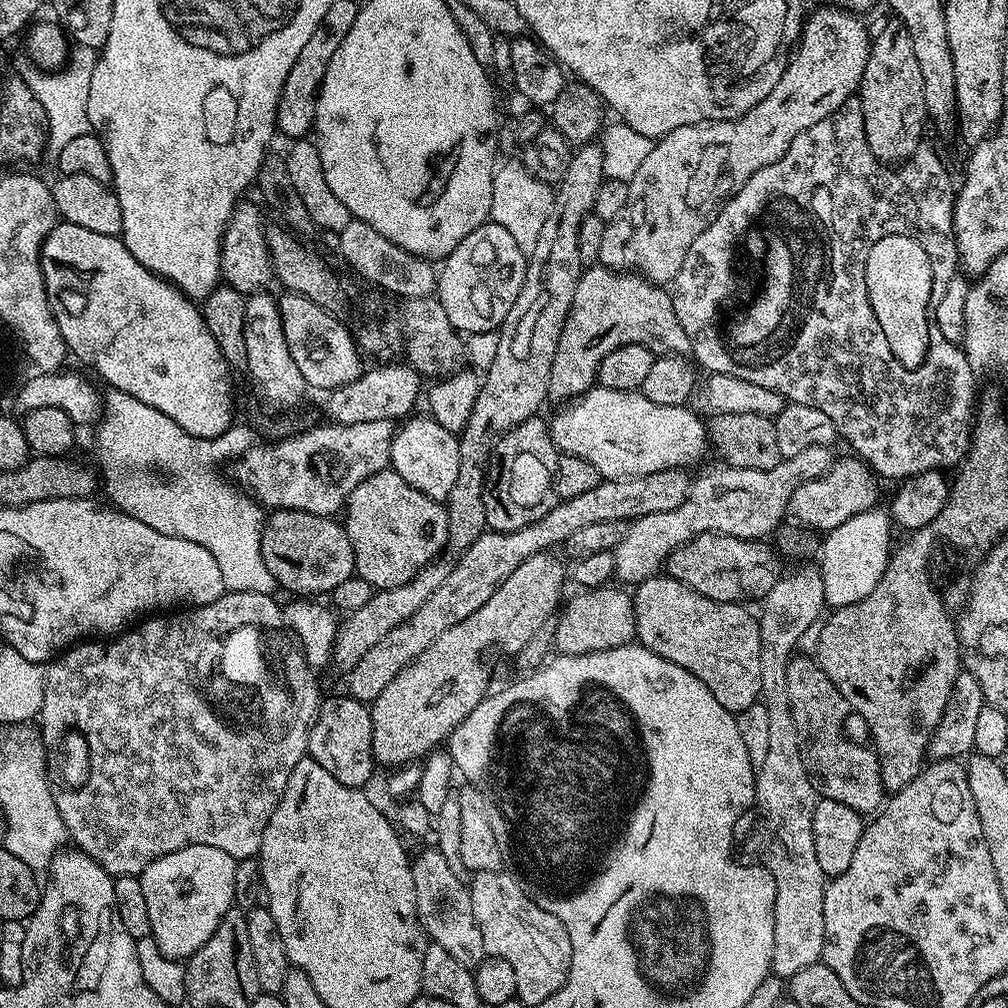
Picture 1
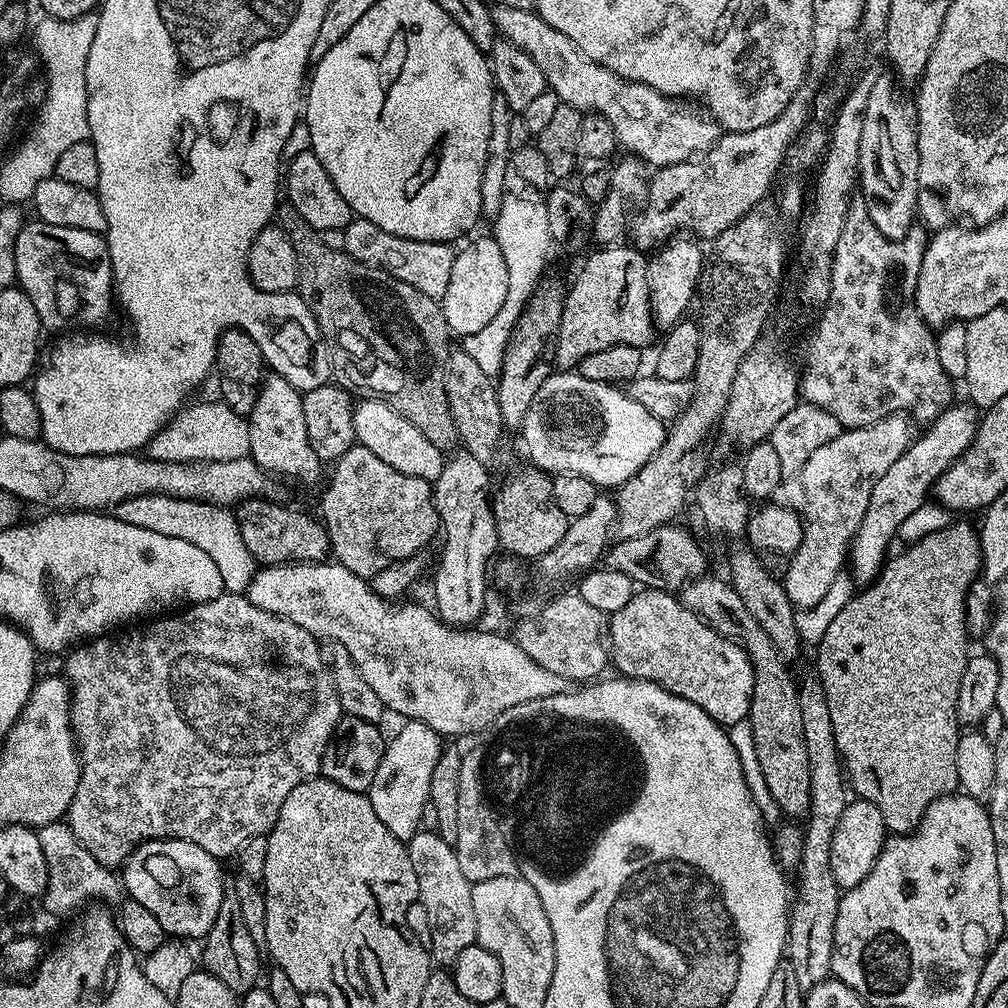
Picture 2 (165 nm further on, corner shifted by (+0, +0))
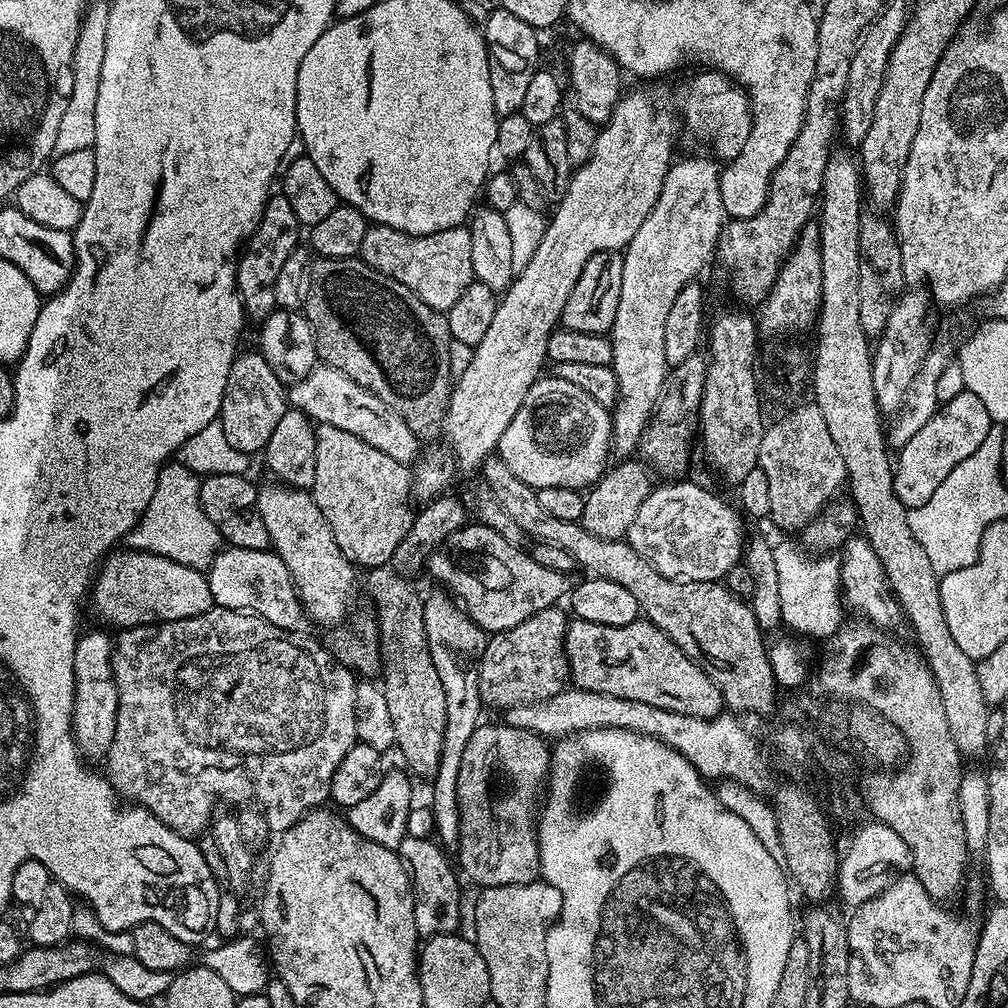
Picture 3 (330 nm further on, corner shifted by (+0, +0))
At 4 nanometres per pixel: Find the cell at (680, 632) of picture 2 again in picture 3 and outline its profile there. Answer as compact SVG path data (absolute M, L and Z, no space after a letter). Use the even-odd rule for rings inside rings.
M637 618L626 626L602 626L598 622L573 619L564 635L564 652L568 656L570 680L575 687L600 694L614 694L616 698L634 702L646 702L667 712L697 716L703 720L719 716L725 711L724 693L720 691L720 685L647 618Z

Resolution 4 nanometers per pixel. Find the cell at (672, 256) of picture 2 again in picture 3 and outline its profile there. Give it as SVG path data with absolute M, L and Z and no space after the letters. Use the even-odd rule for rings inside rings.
M704 156L677 159L664 179L662 194L638 234L623 249L622 294L610 329L612 373L616 375L616 403L612 414L612 452L628 458L637 451L645 426L656 411L670 365L666 362L666 317L682 286L693 283L708 259L713 259L726 213L720 193L721 165Z

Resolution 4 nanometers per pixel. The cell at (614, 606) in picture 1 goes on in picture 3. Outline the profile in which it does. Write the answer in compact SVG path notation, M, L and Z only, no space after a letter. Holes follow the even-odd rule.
M553 606L553 607L547 608L546 610L542 610L538 614L534 614L530 618L526 618L526 622L518 622L518 626L514 626L510 630L506 630L505 632L498 632L498 633L489 635L488 645L486 646L486 650L483 652L483 654L481 654L481 656L479 658L478 671L477 671L477 674L476 674L476 681L478 682L478 686L480 687L480 698L481 698L481 701L483 701L483 703L485 705L487 705L487 707L488 707L488 704L489 704L490 707L501 708L501 710L507 710L507 709L510 709L510 708L517 708L517 706L519 706L520 704L536 704L540 700L548 700L549 697L557 696L557 694L564 691L566 685L569 683L569 680L570 680L570 673L568 671L568 656L564 652L564 635L567 634L567 632L568 632L568 625L570 623L570 620L569 620L569 617L566 615L566 612L565 612L566 617L564 617L564 612L563 612L562 609L563 609L563 607L560 607L560 606Z

